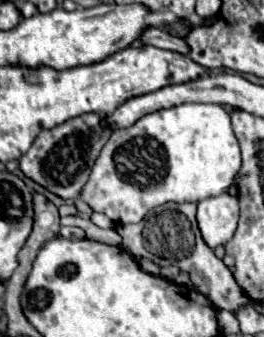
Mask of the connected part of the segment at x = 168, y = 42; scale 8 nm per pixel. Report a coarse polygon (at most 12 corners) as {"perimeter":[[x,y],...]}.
{"perimeter":[[144,28],[140,40],[158,48],[188,54],[182,38],[160,28]]}

